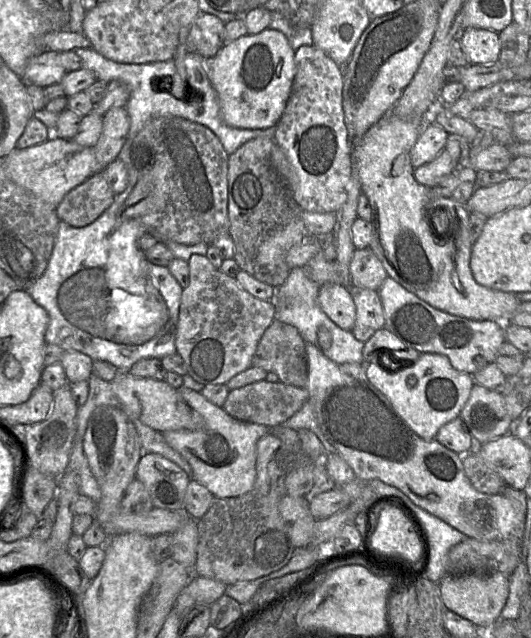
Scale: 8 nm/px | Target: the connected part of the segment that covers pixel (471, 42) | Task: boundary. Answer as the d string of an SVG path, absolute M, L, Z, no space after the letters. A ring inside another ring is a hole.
M466 28L459 33L462 50L472 64L494 63L500 58L499 33L489 29Z

